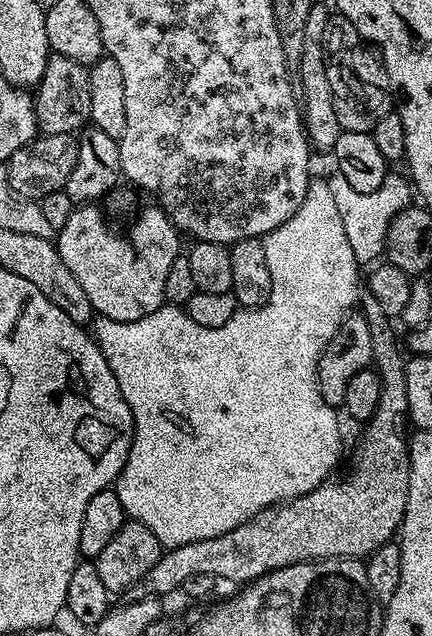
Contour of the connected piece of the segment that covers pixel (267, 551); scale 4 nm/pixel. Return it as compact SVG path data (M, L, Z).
M361 292L358 302L359 308L364 314L366 323L370 327L370 335L372 336L372 365L380 375L382 383L382 395L378 399L378 407L374 411L372 420L367 422L364 433L364 442L356 449L356 454L352 457L352 466L348 469L348 474L341 479L340 485L336 479L329 479L323 485L318 486L314 491L310 491L301 497L295 497L289 501L281 501L279 505L271 505L270 508L264 509L258 515L254 515L246 523L242 523L238 527L234 527L230 531L226 531L222 535L214 535L210 539L202 539L198 543L186 543L182 547L174 547L167 551L161 552L158 563L154 563L154 567L150 567L150 571L146 571L146 575L142 579L138 579L138 583L134 583L134 587L130 587L122 594L124 601L141 601L147 597L163 598L164 593L172 593L179 590L186 583L186 579L191 579L193 575L214 575L221 582L224 581L240 581L239 583L251 583L257 581L259 577L264 577L272 572L273 569L281 569L287 565L297 565L303 561L311 561L313 559L327 559L329 557L350 557L353 559L367 558L378 547L382 547L387 541L393 540L397 536L398 530L403 526L404 513L406 511L406 503L408 502L408 488L410 487L410 459L408 458L408 442L409 438L404 437L404 425L408 421L408 404L406 403L406 371L404 370L405 354L400 354L400 345L396 342L396 333L392 330L393 322L382 311L382 307L378 307L378 299L374 299L374 295L370 292Z

